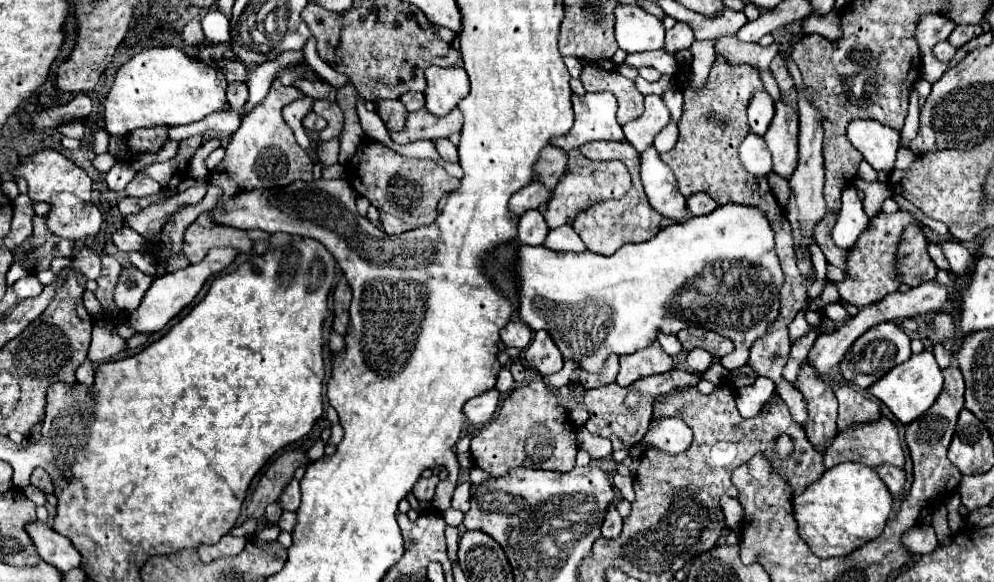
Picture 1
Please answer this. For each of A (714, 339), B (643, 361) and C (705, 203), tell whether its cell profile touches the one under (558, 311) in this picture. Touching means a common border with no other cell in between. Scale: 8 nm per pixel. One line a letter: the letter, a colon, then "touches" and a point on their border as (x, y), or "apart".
A: touches (714, 332)
B: touches (638, 349)
C: touches (704, 214)

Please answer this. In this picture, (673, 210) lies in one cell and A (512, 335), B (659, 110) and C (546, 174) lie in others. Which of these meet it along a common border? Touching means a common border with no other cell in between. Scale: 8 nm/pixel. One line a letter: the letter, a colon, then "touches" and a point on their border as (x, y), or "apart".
A: apart
B: touches (646, 147)
C: apart

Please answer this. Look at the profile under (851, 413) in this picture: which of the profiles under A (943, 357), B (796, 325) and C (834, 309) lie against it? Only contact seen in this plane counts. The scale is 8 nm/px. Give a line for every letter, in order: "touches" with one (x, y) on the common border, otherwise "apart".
A: apart
B: apart
C: apart

